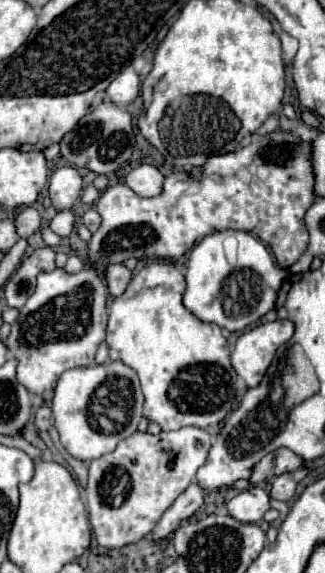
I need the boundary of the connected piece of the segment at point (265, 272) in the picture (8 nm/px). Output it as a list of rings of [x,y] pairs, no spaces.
[[[243,230],[213,232],[199,240],[187,262],[187,290],[183,306],[199,320],[219,324],[229,332],[241,332],[275,308],[277,292],[287,272],[279,268],[267,246]]]

